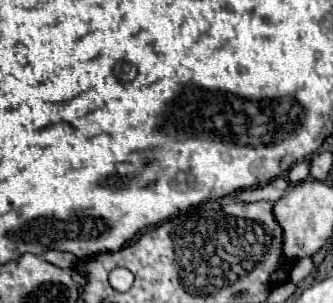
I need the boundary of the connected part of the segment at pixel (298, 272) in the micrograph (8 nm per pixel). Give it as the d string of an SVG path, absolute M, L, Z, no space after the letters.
M306 256L306 258L298 258L296 262L294 262L294 266L290 268L290 280L294 282L294 284L298 284L302 278L306 278L312 270L314 270L314 258L312 256Z

